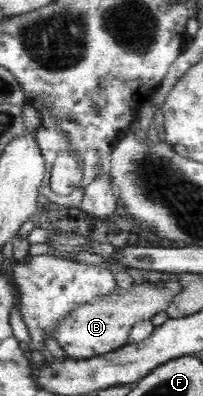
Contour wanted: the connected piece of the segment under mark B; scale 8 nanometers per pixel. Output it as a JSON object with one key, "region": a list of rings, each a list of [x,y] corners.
{"region":[[[181,279],[165,281],[163,285],[155,285],[151,281],[149,285],[135,285],[129,289],[117,287],[115,291],[108,292],[107,296],[96,297],[87,304],[72,309],[59,324],[53,333],[55,339],[69,355],[70,359],[87,359],[109,354],[128,344],[129,329],[141,321],[151,319],[155,313],[163,313],[165,307],[171,305],[175,295],[182,290]]]}

